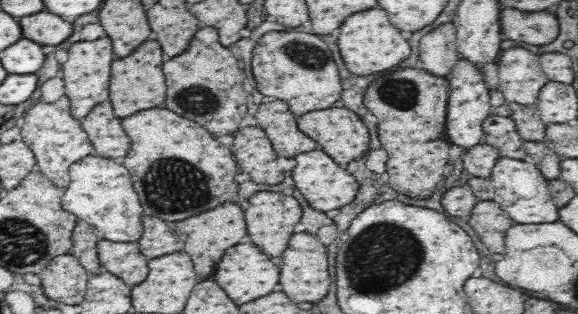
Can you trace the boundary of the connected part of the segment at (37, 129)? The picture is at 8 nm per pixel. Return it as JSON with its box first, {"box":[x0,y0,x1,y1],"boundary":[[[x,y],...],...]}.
{"box":[20,97,94,187],"boundary":[[[61,97],[57,103],[37,103],[26,111],[20,122],[24,143],[35,154],[36,169],[47,176],[57,187],[69,185],[69,167],[75,161],[94,154],[89,136],[77,119],[69,115],[69,99]]]}

